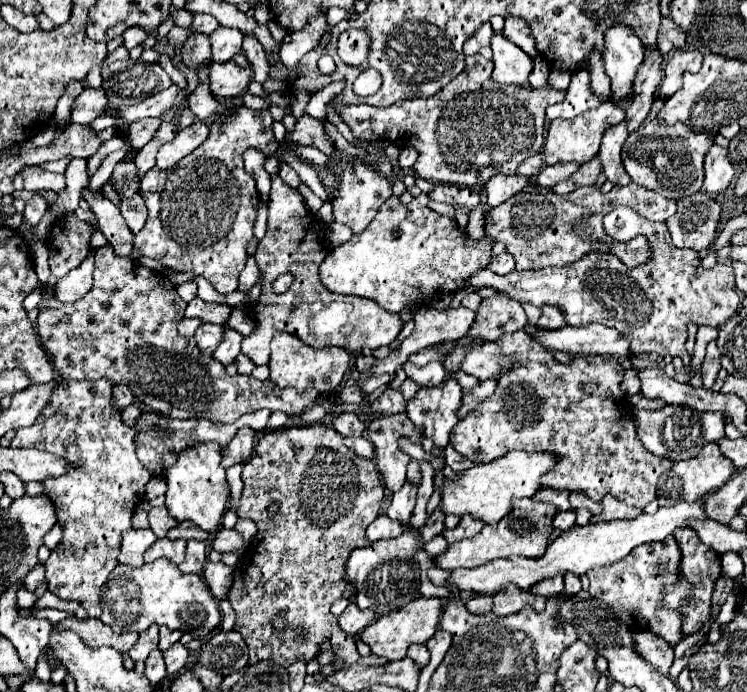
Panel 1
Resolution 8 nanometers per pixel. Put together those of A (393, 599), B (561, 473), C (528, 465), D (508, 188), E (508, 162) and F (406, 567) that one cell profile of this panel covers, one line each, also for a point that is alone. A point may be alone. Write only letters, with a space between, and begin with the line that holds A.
A F
B
C
D
E

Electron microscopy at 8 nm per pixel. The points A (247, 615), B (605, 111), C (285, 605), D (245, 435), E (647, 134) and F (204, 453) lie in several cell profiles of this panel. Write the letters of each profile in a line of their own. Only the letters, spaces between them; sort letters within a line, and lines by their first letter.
A C
B
D
E
F

